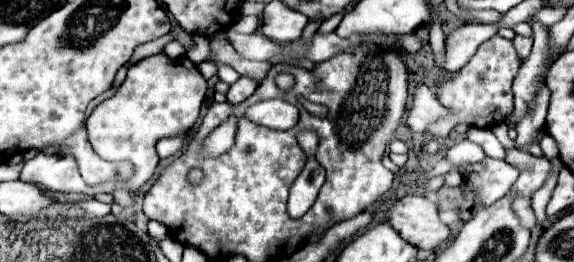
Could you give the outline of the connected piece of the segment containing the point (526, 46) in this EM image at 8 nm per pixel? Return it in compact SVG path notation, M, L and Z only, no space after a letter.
M516 36L514 38L514 48L516 48L516 54L520 58L520 62L524 62L532 50L532 38L524 38L524 36Z

